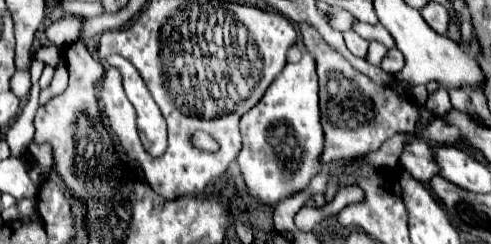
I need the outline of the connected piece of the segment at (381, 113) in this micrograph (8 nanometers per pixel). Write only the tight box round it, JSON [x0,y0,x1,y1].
[301,24,419,164]

